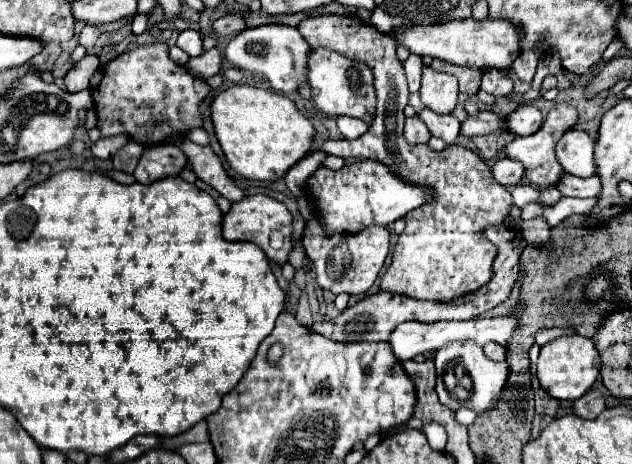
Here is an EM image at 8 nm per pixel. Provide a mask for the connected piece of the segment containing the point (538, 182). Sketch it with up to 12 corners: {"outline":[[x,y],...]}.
{"outline":[[556,103],[546,123],[516,137],[504,155],[524,165],[538,189],[556,187],[566,175],[554,145],[572,129],[578,113]]}

